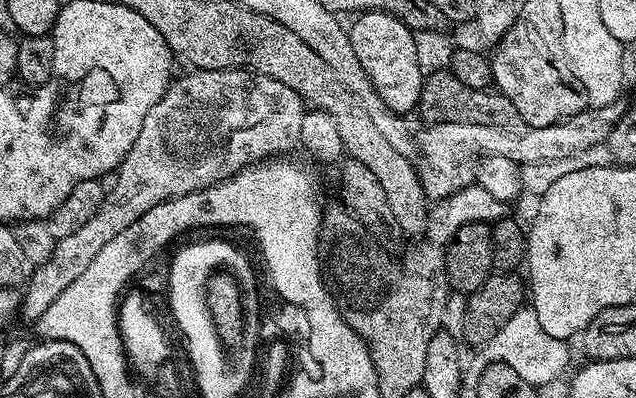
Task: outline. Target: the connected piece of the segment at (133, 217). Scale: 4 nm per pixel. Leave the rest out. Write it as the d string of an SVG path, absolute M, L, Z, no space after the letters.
M191 70L188 73L188 76L183 76L180 80L179 77L172 79L171 83L167 85L165 94L157 102L157 106L153 106L153 110L149 110L149 114L145 116L145 126L141 126L141 134L137 134L137 142L133 142L133 150L129 150L129 154L119 163L117 175L114 177L114 179L116 178L115 189L112 192L110 189L104 195L101 202L101 210L97 210L97 214L93 214L93 218L89 218L89 222L85 222L85 226L81 226L81 230L69 234L69 238L58 240L52 257L49 258L47 264L43 265L43 267L36 267L31 275L27 277L27 283L21 292L21 316L24 316L25 319L31 320L31 322L38 322L41 314L45 314L45 310L49 310L49 306L53 306L53 302L57 302L57 298L65 290L65 286L69 286L69 282L77 282L77 278L81 278L81 274L85 274L85 270L89 270L89 266L95 264L95 259L102 256L106 244L111 239L117 238L117 234L121 234L121 230L125 230L125 226L133 226L133 222L137 222L137 218L141 218L141 214L145 214L145 210L153 210L153 206L157 206L166 200L181 198L185 194L193 194L203 188L219 184L222 180L230 178L230 176L236 176L248 164L258 164L268 158L290 153L287 151L300 143L305 101L302 96L297 95L289 86L285 86L285 82L277 82L268 76L256 75L253 78L252 73L247 70L224 70L222 72Z

